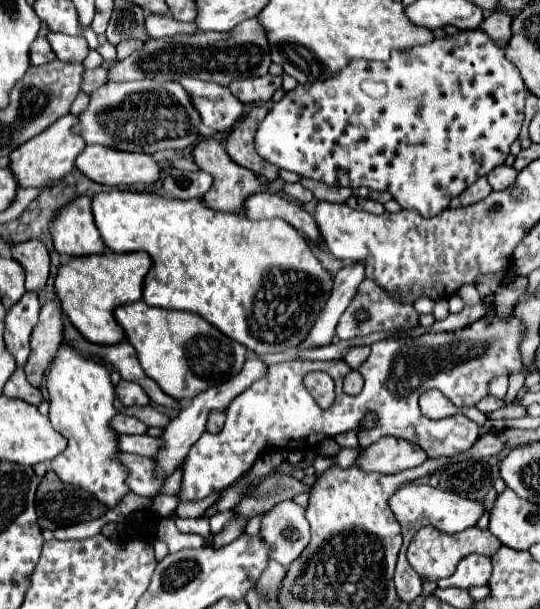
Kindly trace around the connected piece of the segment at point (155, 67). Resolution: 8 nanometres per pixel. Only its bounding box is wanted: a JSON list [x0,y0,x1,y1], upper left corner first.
[108,18,270,86]

